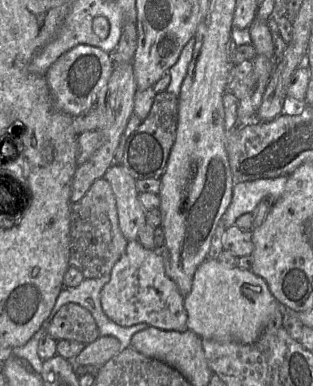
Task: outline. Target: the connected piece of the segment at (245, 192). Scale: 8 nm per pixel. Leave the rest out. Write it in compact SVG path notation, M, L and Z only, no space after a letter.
M288 176L262 178L235 183L231 203L222 219L226 228L234 226L236 219L245 213L253 213L264 199L278 200L285 190Z

